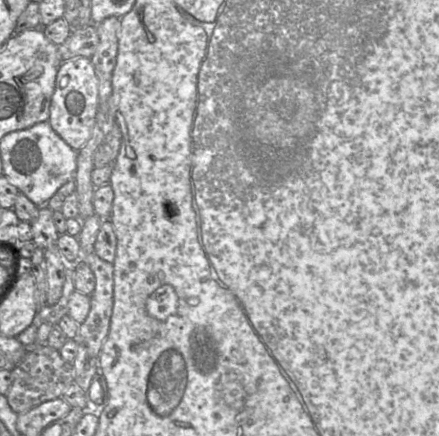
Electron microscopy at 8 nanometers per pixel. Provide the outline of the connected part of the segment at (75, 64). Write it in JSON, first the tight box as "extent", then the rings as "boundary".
{"extent":[49,57,99,151],"boundary":[[[76,57],[61,63],[50,105],[49,124],[75,151],[89,140],[99,111],[98,79],[90,58]]]}

